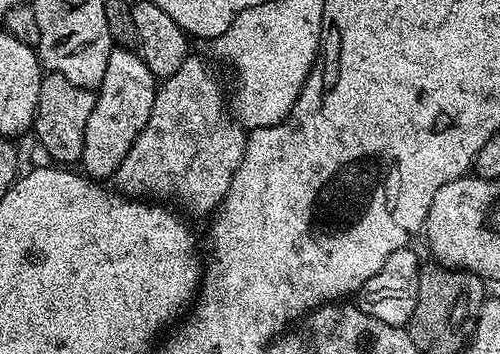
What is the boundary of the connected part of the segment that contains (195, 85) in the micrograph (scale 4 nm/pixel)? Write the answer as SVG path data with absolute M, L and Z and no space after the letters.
M191 56L184 60L184 64L172 76L168 76L155 89L154 99L152 100L152 112L148 116L148 124L144 124L144 128L140 132L140 136L136 136L136 140L132 144L132 148L128 148L128 152L124 156L124 160L120 164L116 175L116 182L119 182L121 193L126 196L146 196L142 194L151 194L151 199L166 200L162 198L171 198L174 202L179 202L186 210L191 210L194 214L206 214L217 211L221 206L224 196L228 192L228 188L232 184L232 176L236 176L236 168L240 168L240 160L244 156L244 148L246 147L247 131L228 113L227 95L222 95L222 86L218 83L218 78L214 75L214 70L202 58Z

